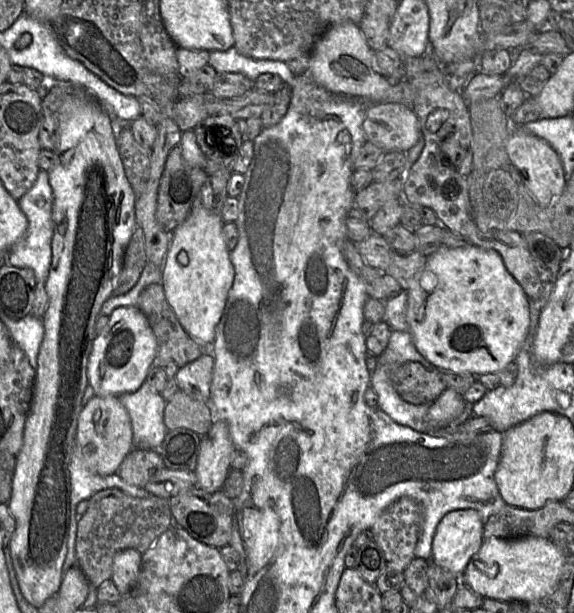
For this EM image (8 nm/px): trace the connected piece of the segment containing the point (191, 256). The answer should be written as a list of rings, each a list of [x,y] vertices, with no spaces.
[[[193,206],[186,220],[172,232],[165,261],[161,265],[166,299],[185,331],[200,344],[213,344],[216,326],[235,277],[222,231],[223,224],[221,215]]]

